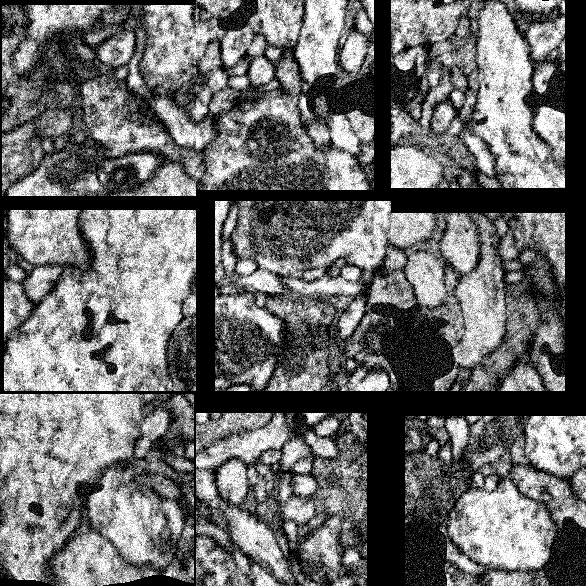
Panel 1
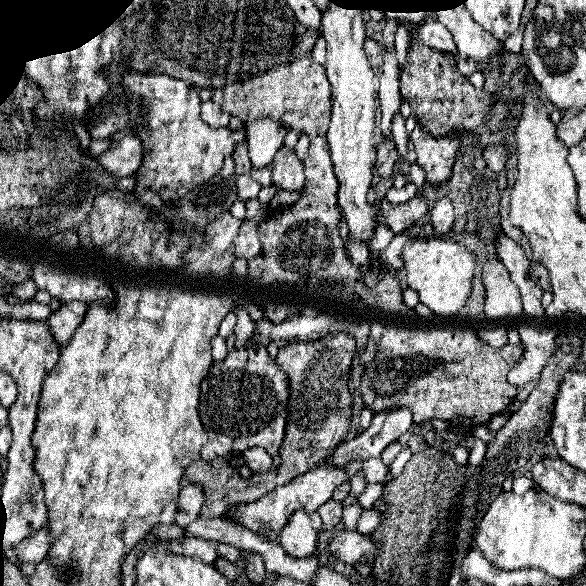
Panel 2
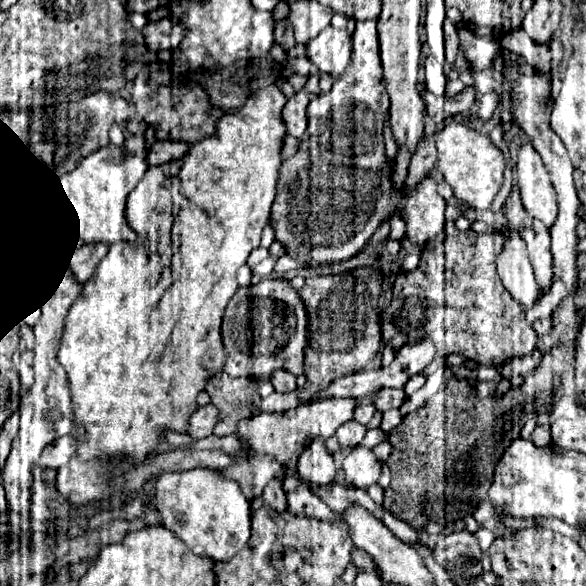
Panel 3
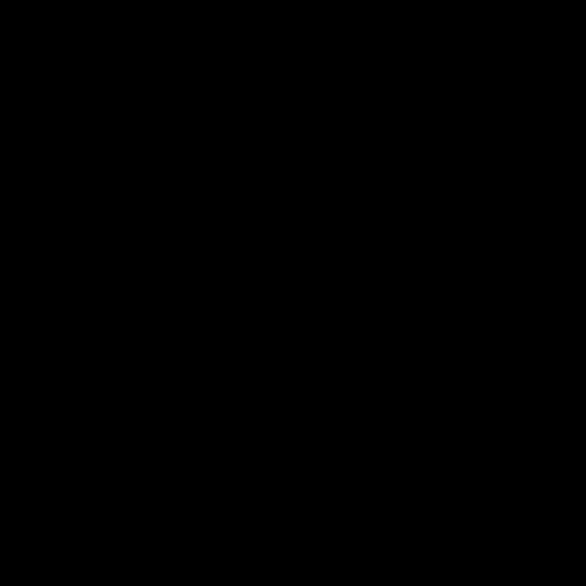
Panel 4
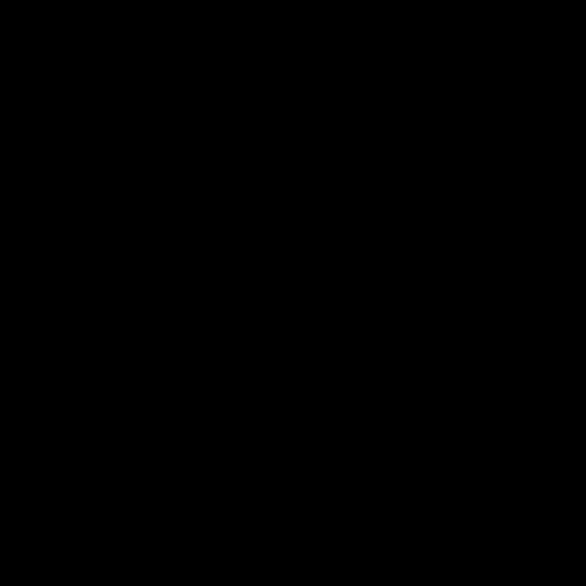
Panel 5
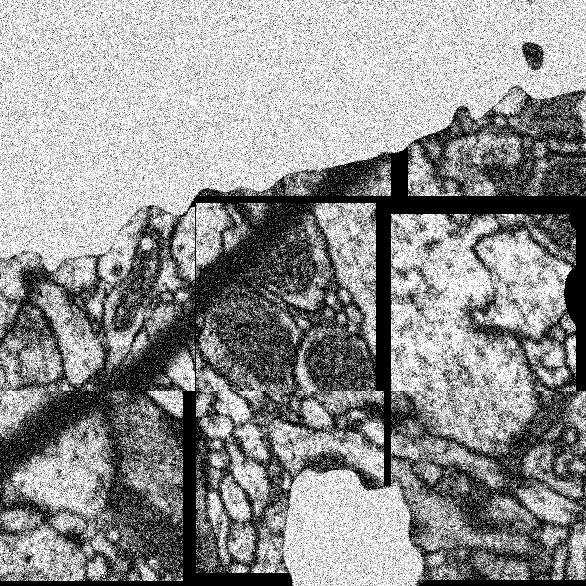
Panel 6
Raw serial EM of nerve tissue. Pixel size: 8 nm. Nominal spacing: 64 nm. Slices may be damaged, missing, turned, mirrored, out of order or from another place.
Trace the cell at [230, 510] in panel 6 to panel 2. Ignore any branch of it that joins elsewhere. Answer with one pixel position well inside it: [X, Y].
[348, 546]

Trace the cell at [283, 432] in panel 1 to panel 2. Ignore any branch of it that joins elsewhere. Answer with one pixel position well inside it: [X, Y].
[268, 515]

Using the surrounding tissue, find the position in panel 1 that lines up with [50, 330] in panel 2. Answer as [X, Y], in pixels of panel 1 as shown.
[17, 293]

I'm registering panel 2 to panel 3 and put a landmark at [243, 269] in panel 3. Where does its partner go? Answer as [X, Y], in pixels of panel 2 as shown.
[214, 340]

